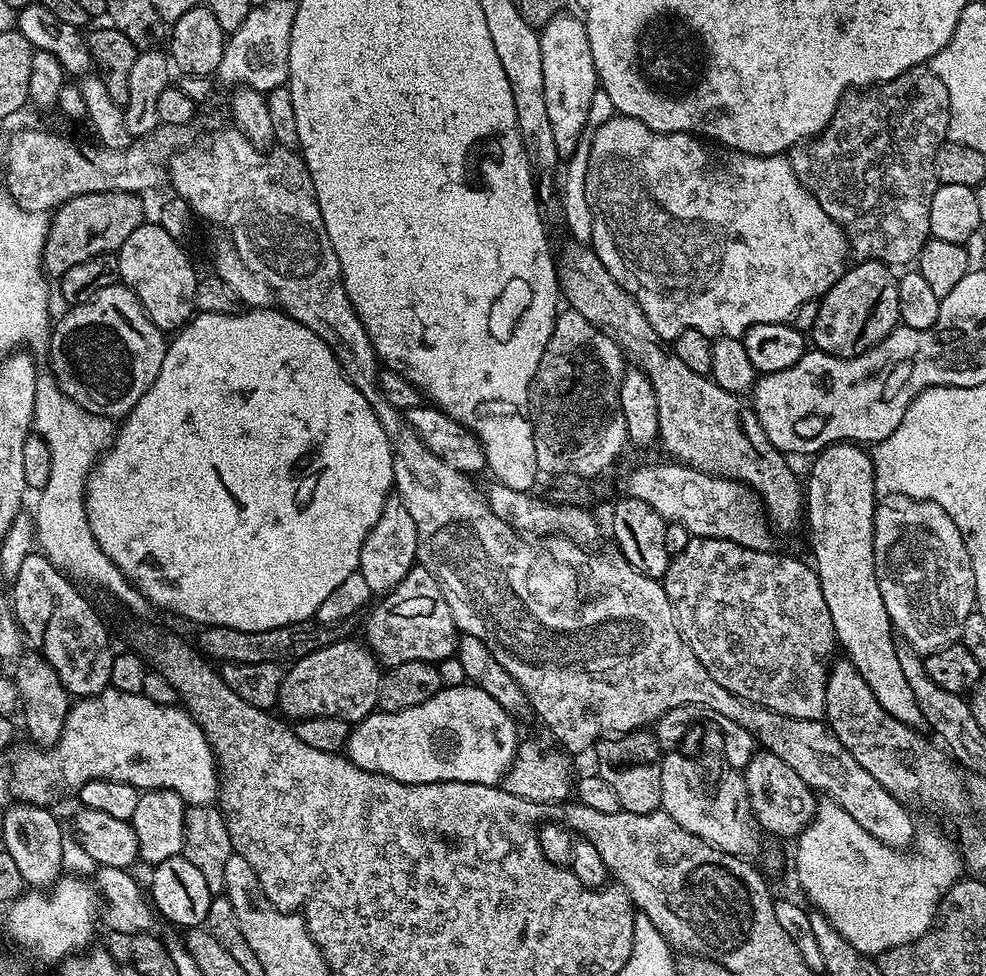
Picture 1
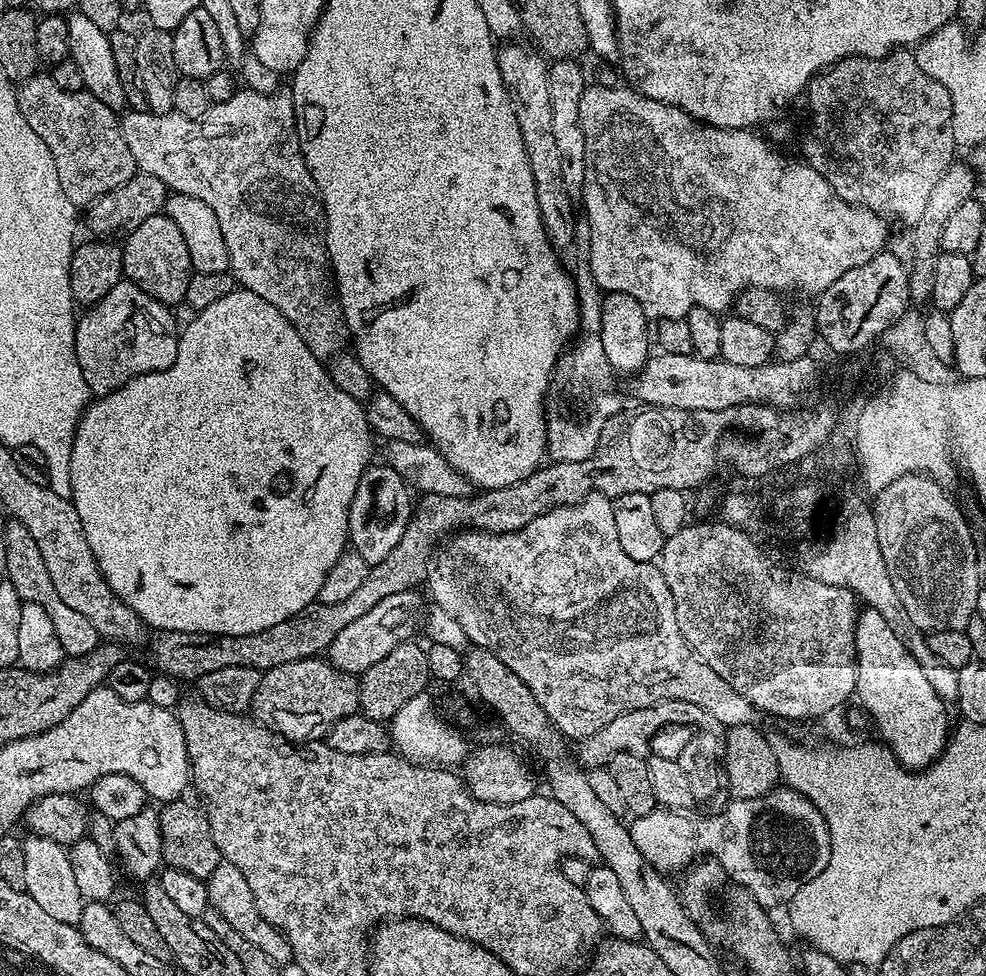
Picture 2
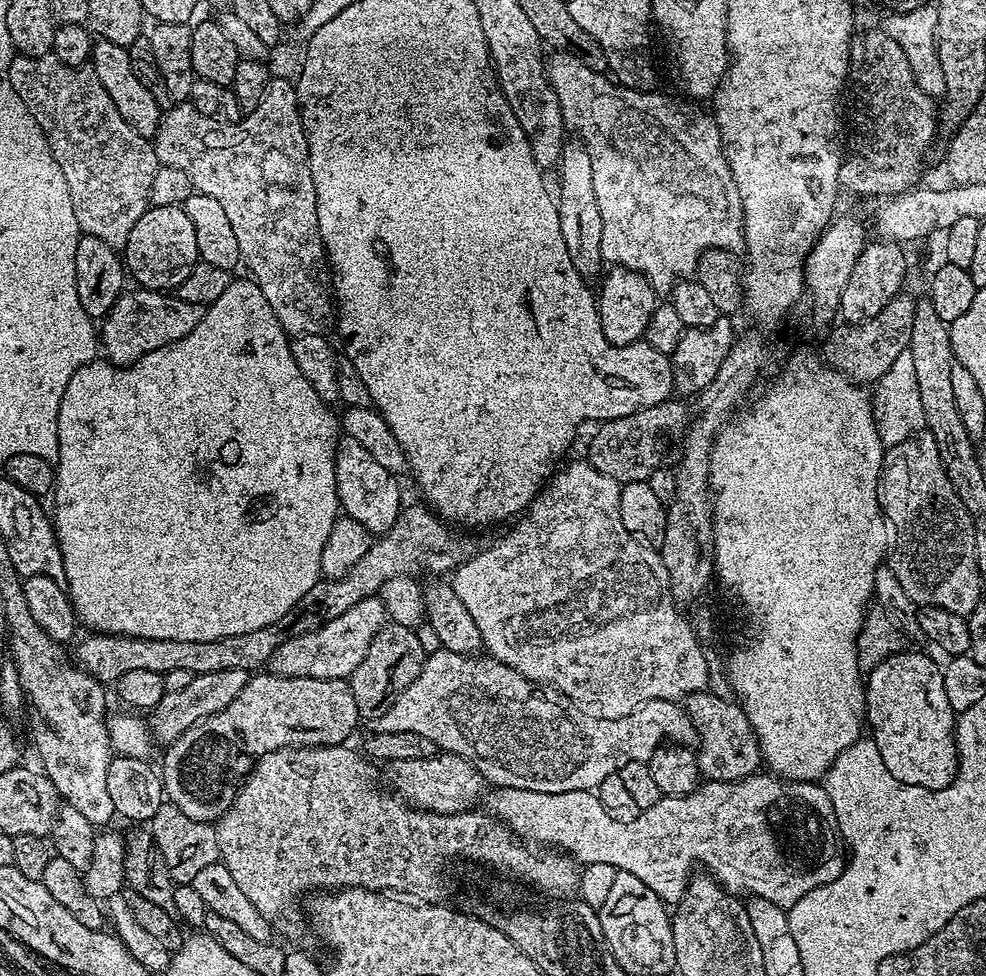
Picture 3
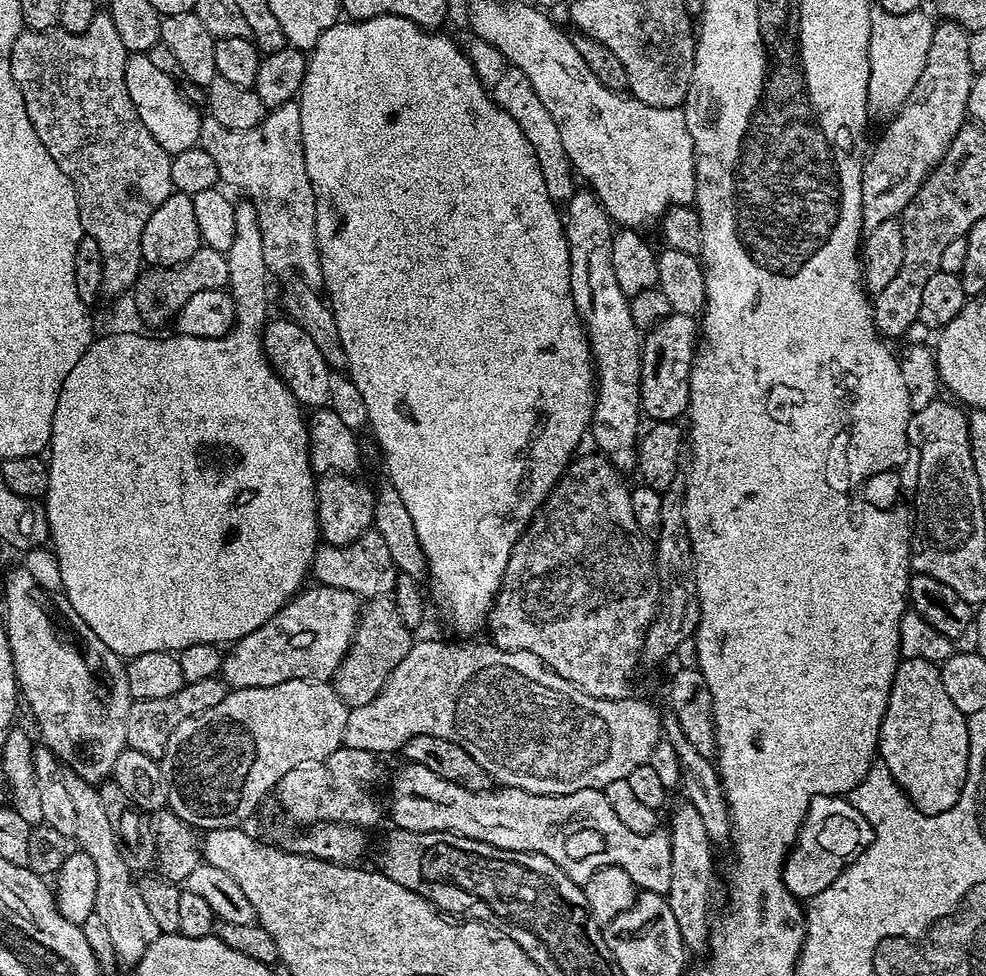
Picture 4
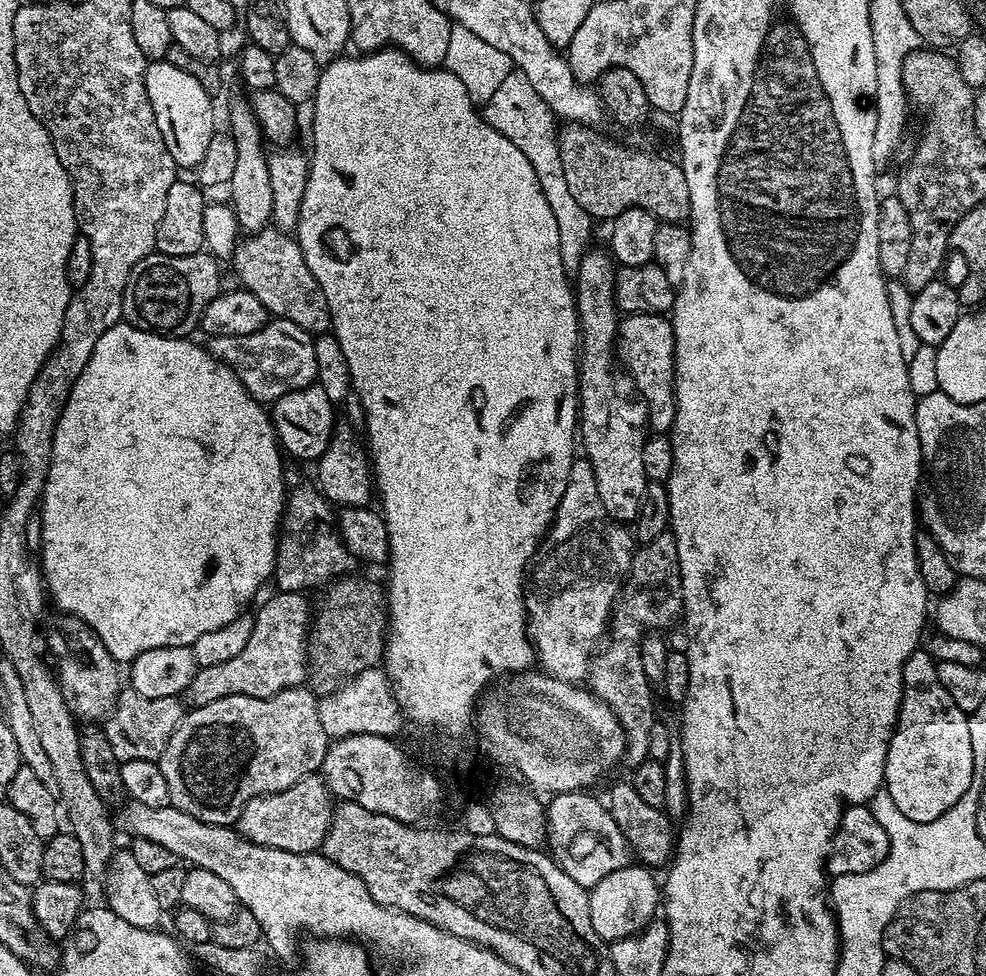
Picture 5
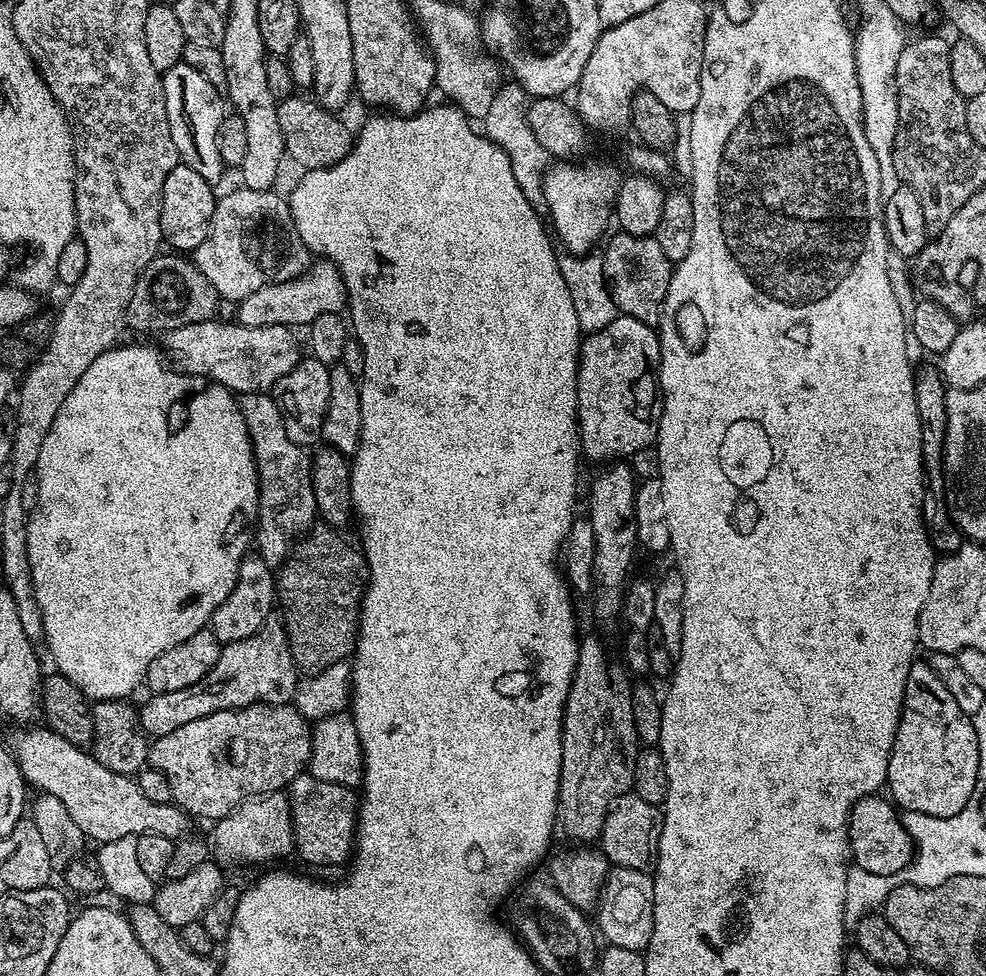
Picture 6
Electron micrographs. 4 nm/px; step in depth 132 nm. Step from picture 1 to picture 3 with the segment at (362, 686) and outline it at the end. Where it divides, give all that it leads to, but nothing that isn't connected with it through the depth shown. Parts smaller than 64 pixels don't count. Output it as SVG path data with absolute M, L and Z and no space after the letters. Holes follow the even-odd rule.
M264 674L249 675L242 694L226 710L210 714L167 745L162 767L167 803L198 822L212 824L219 820L234 802L248 773L266 754L279 748L340 746L361 723L348 680L260 675Z

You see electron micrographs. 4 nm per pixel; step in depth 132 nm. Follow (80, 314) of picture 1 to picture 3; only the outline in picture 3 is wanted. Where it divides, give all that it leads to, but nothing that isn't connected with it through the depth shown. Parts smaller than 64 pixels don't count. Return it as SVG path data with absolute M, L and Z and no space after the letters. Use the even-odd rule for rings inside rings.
M137 287L135 291L121 292L98 328L103 355L111 363L121 366L133 364L162 346L170 346L178 342L178 338L186 338L204 317L205 305L179 300L175 294L149 292L147 288Z

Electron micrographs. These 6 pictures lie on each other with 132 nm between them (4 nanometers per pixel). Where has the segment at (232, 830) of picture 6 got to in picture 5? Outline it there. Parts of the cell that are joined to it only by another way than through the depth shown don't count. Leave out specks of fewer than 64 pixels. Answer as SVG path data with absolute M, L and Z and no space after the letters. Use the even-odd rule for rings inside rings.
M319 775L294 782L281 792L271 792L258 798L250 798L236 819L235 829L258 846L270 846L274 850L290 850L290 854L317 851L323 845L332 821L334 797Z

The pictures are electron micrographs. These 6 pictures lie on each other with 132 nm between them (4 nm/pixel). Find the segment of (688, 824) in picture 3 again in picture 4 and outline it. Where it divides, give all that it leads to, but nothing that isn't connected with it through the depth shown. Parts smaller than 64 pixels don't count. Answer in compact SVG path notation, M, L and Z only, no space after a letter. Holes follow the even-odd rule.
M405 763L404 769L392 780L392 789L388 792L386 812L392 815L396 828L405 828L408 832L453 832L466 838L474 838L478 842L486 842L490 846L498 846L502 850L515 852L537 852L550 862L554 862L571 880L583 882L590 878L599 868L618 866L630 874L637 889L645 892L667 893L670 886L671 838L664 830L646 834L634 834L610 810L610 802L606 802L603 791L599 788L578 790L574 794L561 796L543 796L517 788L497 787L487 792L466 790L462 786L454 786L454 782L446 782L446 778L438 778L438 774L426 770L426 766ZM815 796L810 802L806 818L800 827L796 844L784 862L784 885L796 899L807 902L822 894L842 870L846 870L865 852L872 841L872 827L858 810L854 810L851 799L839 796Z

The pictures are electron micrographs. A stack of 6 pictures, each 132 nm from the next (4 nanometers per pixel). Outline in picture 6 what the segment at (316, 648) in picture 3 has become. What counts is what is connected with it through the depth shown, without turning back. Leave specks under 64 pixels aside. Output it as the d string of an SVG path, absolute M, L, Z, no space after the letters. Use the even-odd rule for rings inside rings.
M273 614L264 623L262 630L258 630L258 634L250 634L250 638L242 638L242 642L223 645L218 662L214 662L212 669L198 682L194 682L194 686L186 686L186 690L170 690L149 695L149 700L138 708L140 729L149 737L155 738L170 734L170 730L178 730L178 726L187 726L198 718L206 718L206 714L218 714L222 710L245 708L251 704L292 704L297 683L298 669L288 649L283 619Z

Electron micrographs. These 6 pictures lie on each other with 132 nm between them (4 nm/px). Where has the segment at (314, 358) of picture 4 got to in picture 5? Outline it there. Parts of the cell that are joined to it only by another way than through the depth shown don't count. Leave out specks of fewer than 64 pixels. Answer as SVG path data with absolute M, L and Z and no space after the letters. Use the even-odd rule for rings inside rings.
M283 318L269 319L254 334L213 336L206 347L215 360L221 360L246 386L246 390L261 402L271 402L316 383L318 361L314 358L314 336L311 331Z

